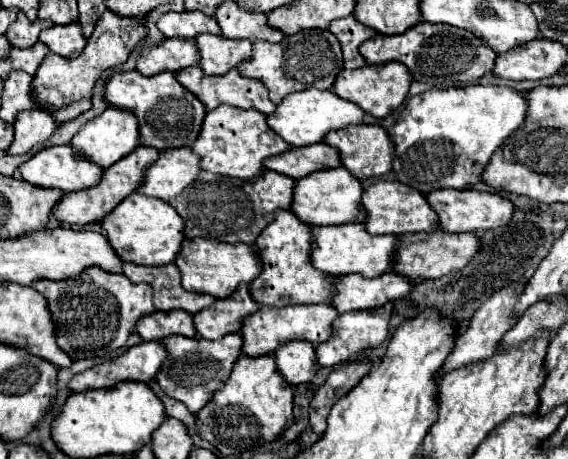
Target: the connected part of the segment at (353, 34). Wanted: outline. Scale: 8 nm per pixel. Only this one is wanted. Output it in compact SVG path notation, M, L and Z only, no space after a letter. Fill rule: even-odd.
M347 16L347 18L339 18L335 22L329 24L329 30L335 32L335 36L339 36L339 42L343 44L343 56L345 56L345 68L361 68L365 66L365 58L359 54L359 46L377 36L377 32L373 28L367 28L365 24L357 22L355 16Z

